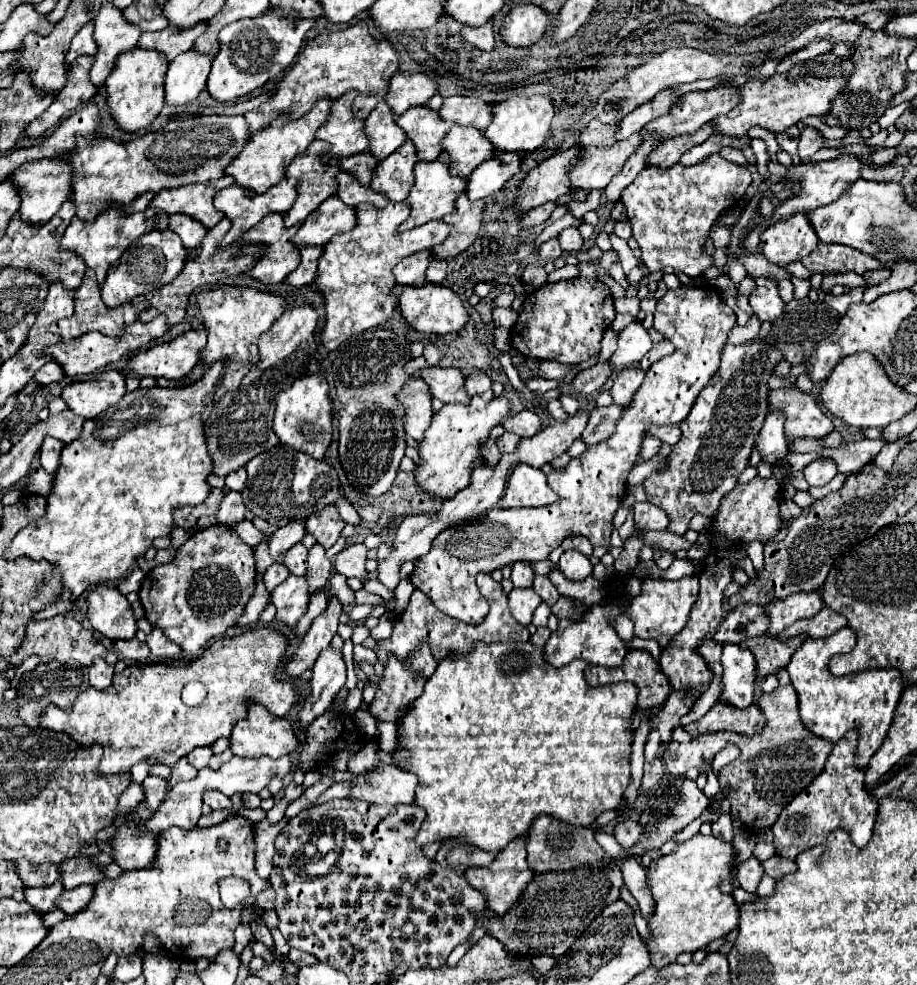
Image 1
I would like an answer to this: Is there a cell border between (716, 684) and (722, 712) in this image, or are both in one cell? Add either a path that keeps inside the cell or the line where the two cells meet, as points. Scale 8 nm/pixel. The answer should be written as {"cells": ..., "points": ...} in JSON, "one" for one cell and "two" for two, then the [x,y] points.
{"cells":"two","points":[[685,727],[687,724],[691,724],[691,722],[701,720],[713,707],[713,704],[719,701]]}

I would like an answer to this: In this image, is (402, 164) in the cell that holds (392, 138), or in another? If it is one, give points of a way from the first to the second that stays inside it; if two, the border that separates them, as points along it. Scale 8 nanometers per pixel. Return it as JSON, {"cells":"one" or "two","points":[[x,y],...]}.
{"cells":"two","points":[[380,161],[387,158],[397,148],[403,146],[408,139]]}

